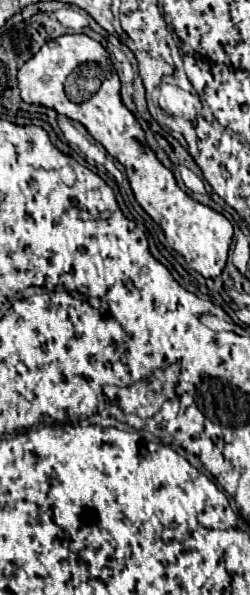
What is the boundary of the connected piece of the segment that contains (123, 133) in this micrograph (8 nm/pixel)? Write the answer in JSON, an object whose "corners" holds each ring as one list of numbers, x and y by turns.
{"corners":[[63,35,59,39,51,39,19,69,17,81,25,103,49,107,59,115,79,121,89,135,125,167,137,203,163,229,167,243,185,257,191,269,201,273,205,279,221,275,233,237,231,223,221,213,185,195,177,187,173,173,163,167,155,153,147,147,141,125,121,103,121,85,109,53,97,41,87,35]]}

